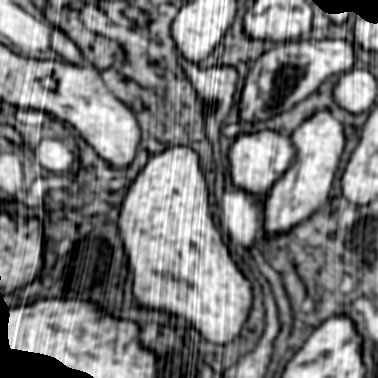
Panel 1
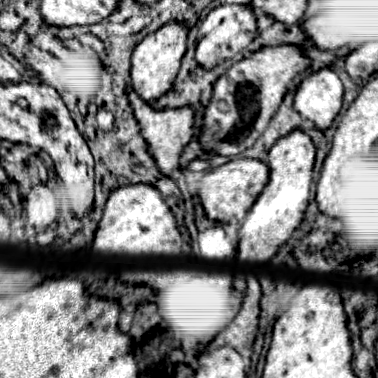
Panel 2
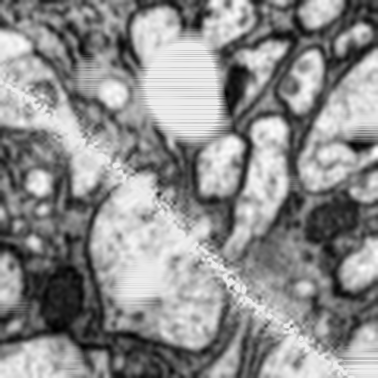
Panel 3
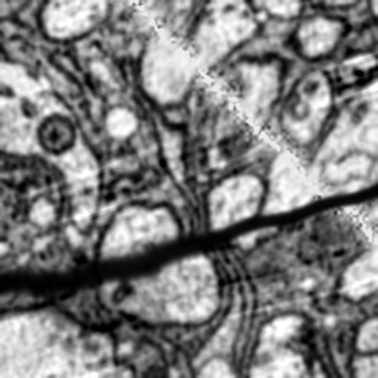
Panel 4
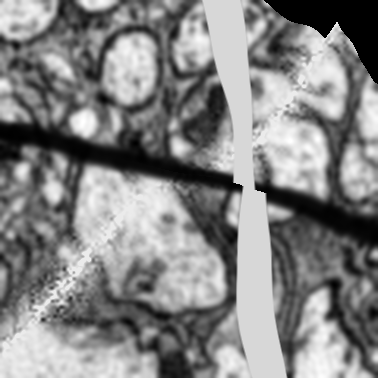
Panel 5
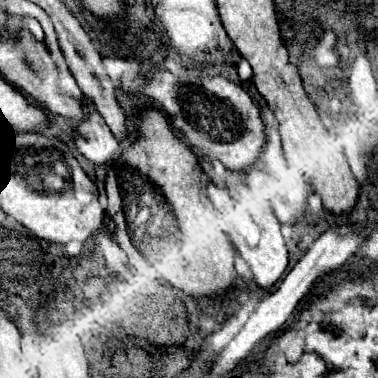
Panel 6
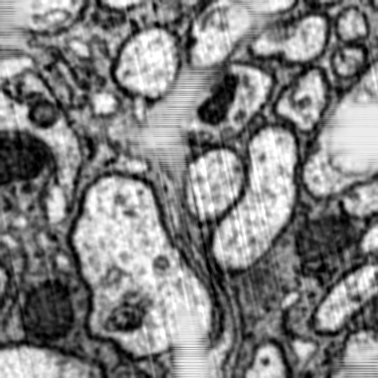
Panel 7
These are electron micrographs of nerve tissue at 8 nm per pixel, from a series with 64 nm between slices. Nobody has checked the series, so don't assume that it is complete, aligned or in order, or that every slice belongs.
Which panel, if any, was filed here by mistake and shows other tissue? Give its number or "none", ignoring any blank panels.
6

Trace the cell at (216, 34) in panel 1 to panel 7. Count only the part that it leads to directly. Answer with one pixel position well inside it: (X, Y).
(147, 65)

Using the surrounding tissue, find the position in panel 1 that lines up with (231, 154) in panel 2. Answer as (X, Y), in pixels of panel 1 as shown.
(251, 126)

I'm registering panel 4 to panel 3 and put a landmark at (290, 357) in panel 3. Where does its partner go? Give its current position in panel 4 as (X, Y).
(289, 334)

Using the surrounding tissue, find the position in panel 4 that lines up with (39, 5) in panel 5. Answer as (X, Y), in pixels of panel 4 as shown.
(80, 9)

